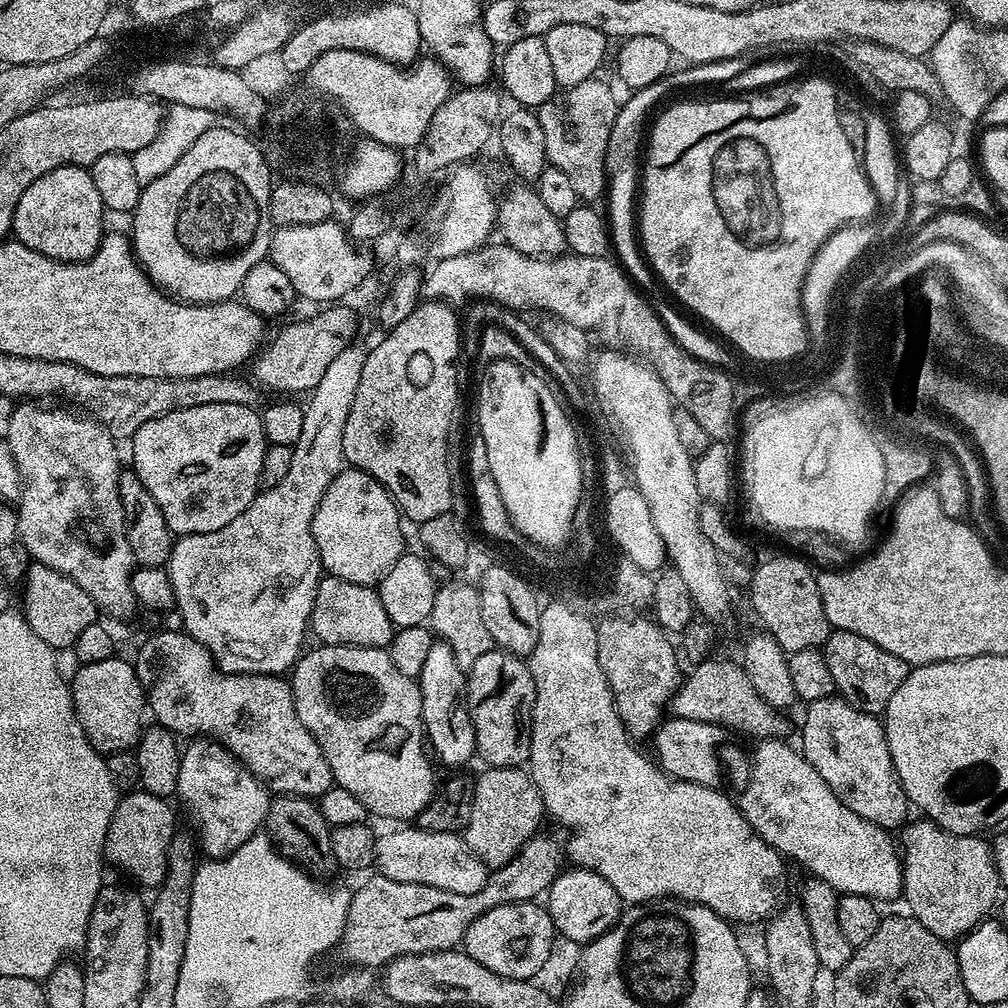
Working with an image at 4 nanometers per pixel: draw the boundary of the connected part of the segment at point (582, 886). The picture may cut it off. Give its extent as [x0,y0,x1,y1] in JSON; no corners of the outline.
[546,866,622,946]

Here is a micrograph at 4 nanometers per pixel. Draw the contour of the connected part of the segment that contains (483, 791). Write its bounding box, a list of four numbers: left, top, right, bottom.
[464,766,545,870]

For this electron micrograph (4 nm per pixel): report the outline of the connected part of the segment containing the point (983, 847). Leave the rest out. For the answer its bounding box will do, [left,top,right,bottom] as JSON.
[898,819,1002,942]

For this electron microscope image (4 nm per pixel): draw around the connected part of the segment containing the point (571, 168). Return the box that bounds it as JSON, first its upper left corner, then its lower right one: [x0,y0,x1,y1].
[536,78,618,202]

